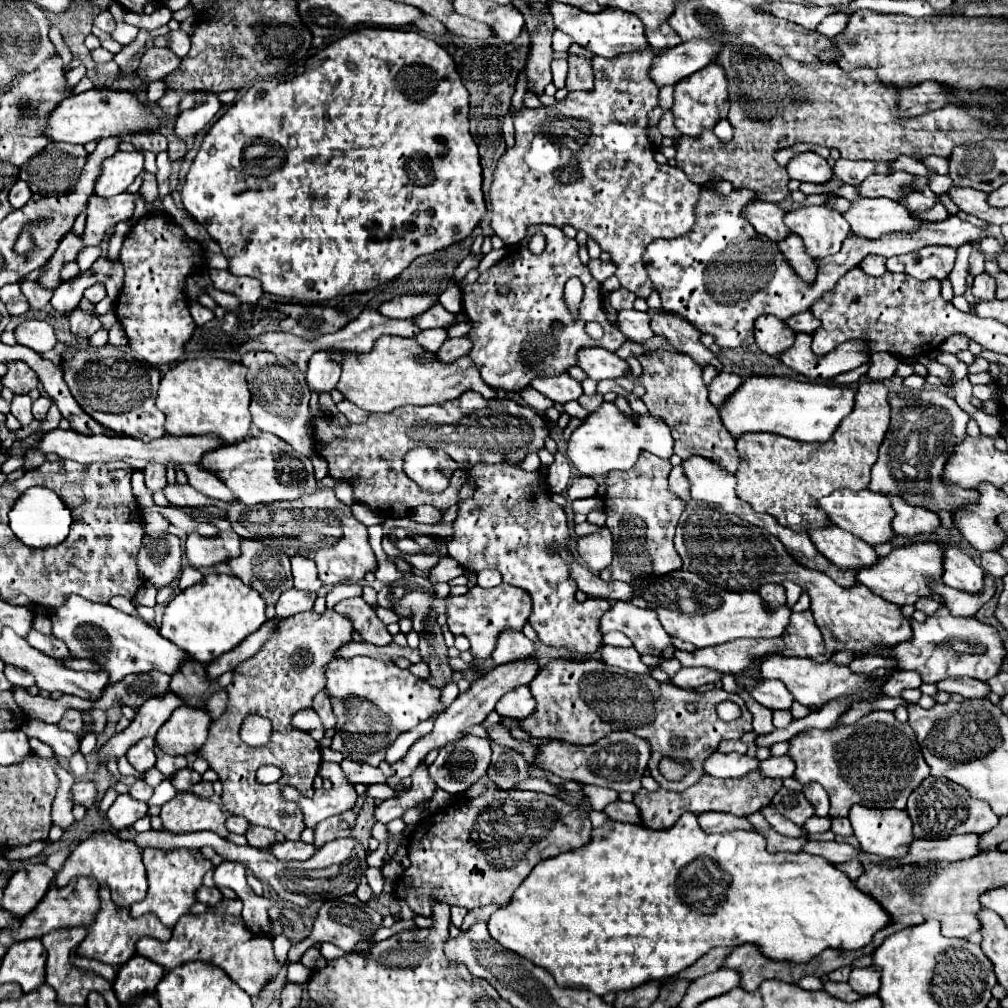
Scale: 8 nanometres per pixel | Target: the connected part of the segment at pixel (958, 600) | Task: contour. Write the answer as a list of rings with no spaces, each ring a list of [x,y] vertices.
[[[986,575],[986,587],[984,587],[984,593],[982,595],[970,595],[970,593],[964,593],[964,591],[958,591],[958,589],[952,589],[952,587],[946,587],[944,583],[930,583],[932,589],[944,597],[944,605],[950,609],[952,615],[976,615],[978,609],[990,601],[990,597],[996,593],[996,581],[994,577]]]

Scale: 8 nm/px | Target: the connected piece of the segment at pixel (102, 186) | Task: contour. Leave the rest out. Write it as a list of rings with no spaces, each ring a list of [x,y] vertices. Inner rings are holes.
[[[116,151],[104,161],[104,171],[96,183],[98,197],[112,197],[128,189],[132,181],[144,171],[144,155],[140,151]]]

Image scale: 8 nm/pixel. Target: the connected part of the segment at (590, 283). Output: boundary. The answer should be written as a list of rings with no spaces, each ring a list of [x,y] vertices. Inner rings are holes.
[[[554,225],[528,227],[528,235],[520,241],[520,247],[514,251],[514,255],[508,255],[502,263],[492,265],[488,271],[480,273],[480,277],[472,285],[466,285],[462,289],[464,311],[474,325],[474,329],[470,331],[470,339],[472,339],[474,347],[472,347],[468,357],[474,359],[482,379],[494,389],[504,389],[508,393],[522,393],[524,389],[530,387],[532,379],[562,375],[570,367],[578,365],[578,351],[584,349],[584,347],[604,347],[604,349],[610,349],[610,351],[616,351],[626,341],[626,337],[606,319],[606,313],[604,313],[604,307],[602,307],[600,287],[602,285],[590,275],[588,267],[582,265],[582,261],[578,259],[576,239],[568,239],[562,233],[562,229],[558,229]],[[536,231],[542,231],[546,235],[548,245],[546,245],[546,251],[542,255],[532,255],[528,251],[528,241]],[[570,277],[578,277],[584,285],[584,299],[582,299],[582,305],[580,305],[580,321],[572,321],[572,313],[566,309],[564,295],[562,295],[564,293],[564,283]],[[500,285],[508,287],[508,295],[498,293]],[[556,321],[562,325],[562,329],[552,327],[552,323],[556,323]],[[588,321],[596,321],[596,323],[602,325],[602,329],[604,329],[602,339],[592,339],[584,331],[584,325]]]

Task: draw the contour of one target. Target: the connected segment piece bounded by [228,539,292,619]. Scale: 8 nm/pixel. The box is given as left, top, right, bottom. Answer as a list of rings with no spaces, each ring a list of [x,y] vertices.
[[[258,539],[242,541],[242,555],[238,559],[230,559],[234,575],[240,577],[246,585],[256,589],[266,601],[266,617],[274,617],[274,605],[282,591],[292,587],[290,561],[282,553],[274,553]]]

